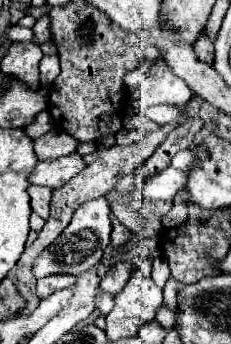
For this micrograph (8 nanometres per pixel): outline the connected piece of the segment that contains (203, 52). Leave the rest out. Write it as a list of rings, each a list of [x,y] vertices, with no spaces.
[[[201,34],[199,36],[199,40],[195,42],[195,54],[197,54],[197,58],[201,60],[201,62],[205,62],[205,64],[213,64],[213,56],[215,56],[215,50],[213,50],[213,44]]]

